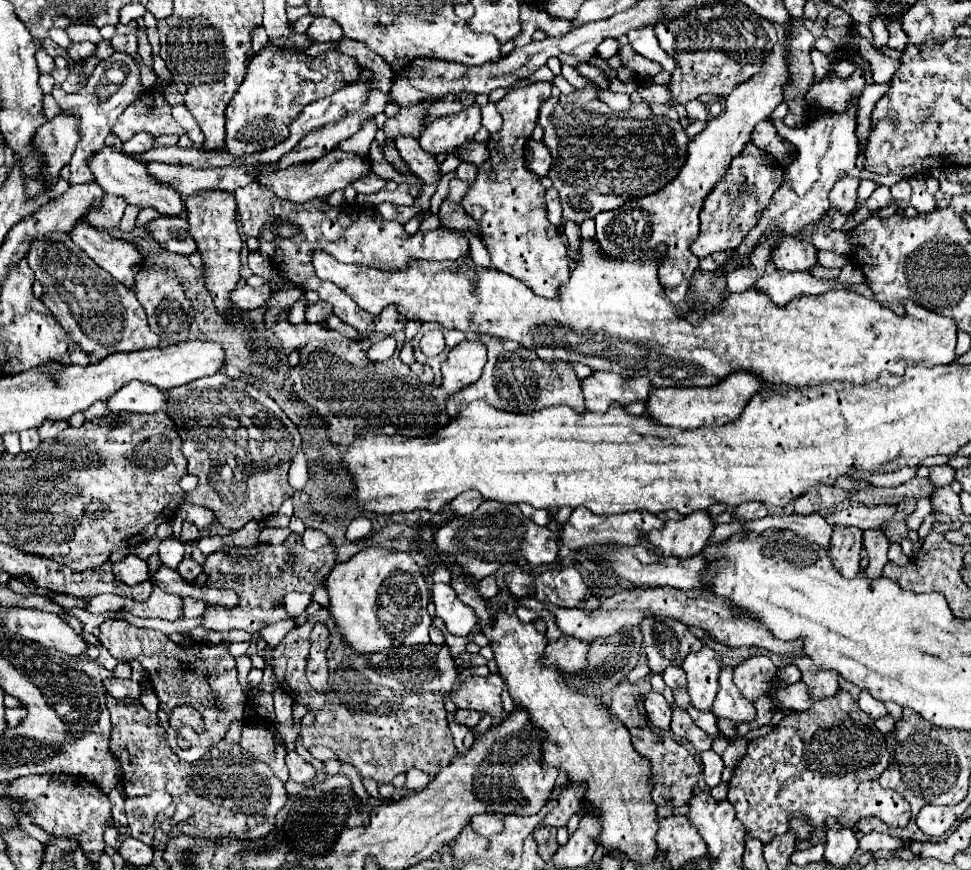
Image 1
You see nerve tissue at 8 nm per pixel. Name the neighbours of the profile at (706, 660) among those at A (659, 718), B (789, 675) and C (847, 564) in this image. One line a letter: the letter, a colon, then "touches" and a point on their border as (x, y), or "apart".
A: apart
B: apart
C: apart

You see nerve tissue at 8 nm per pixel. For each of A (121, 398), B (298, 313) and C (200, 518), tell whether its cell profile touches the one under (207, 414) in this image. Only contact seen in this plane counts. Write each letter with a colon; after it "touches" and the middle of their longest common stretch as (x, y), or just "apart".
A: touches (165, 399)
B: apart
C: touches (203, 508)

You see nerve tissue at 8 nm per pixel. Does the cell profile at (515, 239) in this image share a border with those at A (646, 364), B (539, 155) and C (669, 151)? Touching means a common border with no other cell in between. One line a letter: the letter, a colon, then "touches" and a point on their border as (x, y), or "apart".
A: touches (530, 287)
B: touches (525, 161)
C: touches (539, 109)

